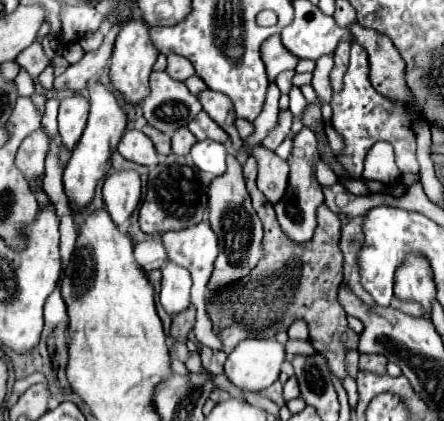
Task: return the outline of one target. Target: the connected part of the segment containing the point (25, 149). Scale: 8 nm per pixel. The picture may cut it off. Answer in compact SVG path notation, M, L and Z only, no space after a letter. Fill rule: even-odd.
M40 127L22 141L14 159L16 167L24 173L28 183L32 183L36 177L44 173L46 155L48 155L48 135L46 135L46 129Z

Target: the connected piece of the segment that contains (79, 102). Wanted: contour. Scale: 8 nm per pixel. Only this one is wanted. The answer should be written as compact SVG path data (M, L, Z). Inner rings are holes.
M68 97L60 101L58 113L58 131L62 145L72 151L74 145L80 141L80 135L86 127L88 119L88 99L86 97Z

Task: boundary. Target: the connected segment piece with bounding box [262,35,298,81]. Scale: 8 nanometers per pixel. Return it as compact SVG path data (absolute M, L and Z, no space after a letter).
M272 35L266 39L266 43L262 43L262 61L266 65L270 81L274 81L278 73L294 69L298 65L298 59L294 59L294 55L290 55L290 51L286 51L282 45L280 35Z

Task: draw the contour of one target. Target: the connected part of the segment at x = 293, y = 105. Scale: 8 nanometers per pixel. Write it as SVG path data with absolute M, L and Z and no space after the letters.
M292 87L290 89L290 111L294 113L294 117L296 119L300 119L302 117L302 113L304 113L304 109L306 109L306 99L304 99L304 95L302 95L302 91L300 91L300 87Z

